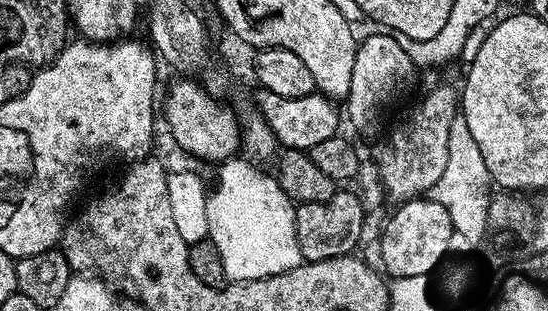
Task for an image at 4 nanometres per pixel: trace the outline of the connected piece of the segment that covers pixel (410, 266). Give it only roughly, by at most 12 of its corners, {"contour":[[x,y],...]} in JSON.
{"contour":[[410,198],[380,234],[393,279],[429,276],[449,257],[450,215]]}

